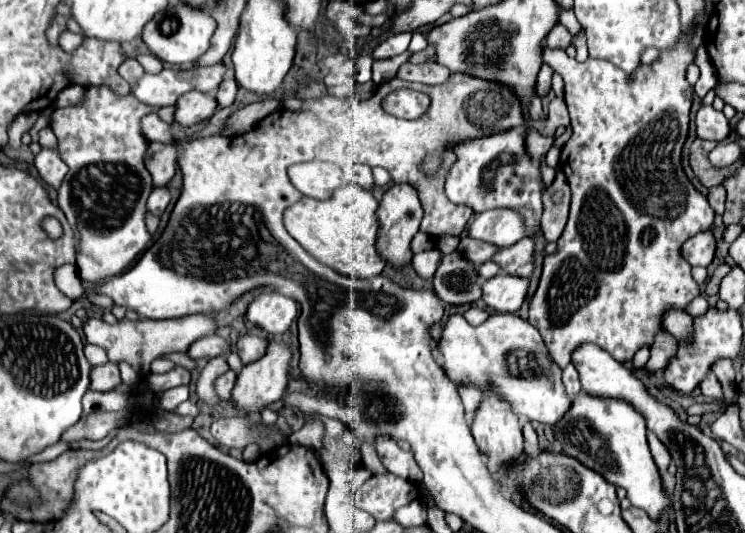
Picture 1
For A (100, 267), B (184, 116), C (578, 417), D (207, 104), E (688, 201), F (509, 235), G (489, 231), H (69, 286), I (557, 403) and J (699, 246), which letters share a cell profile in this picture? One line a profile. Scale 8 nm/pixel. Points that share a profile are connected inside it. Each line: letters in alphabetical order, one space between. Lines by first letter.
A
B D
C
E
F G
H
I
J

